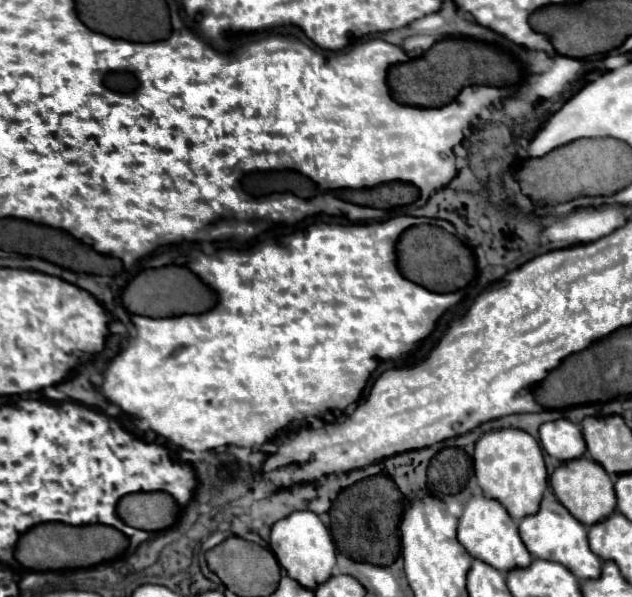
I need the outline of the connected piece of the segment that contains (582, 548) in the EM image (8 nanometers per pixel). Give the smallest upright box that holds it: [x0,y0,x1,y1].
[520,499,602,581]

